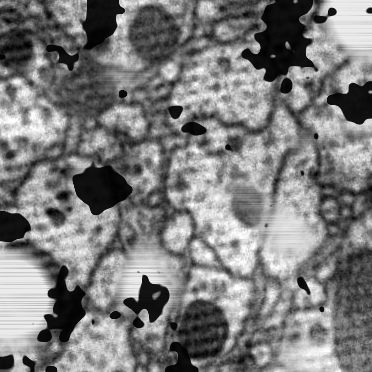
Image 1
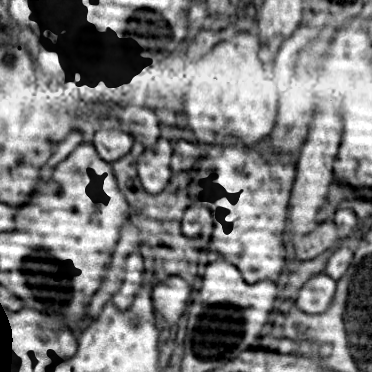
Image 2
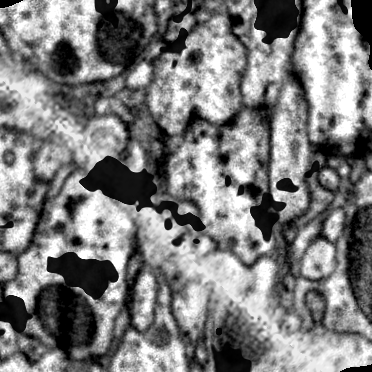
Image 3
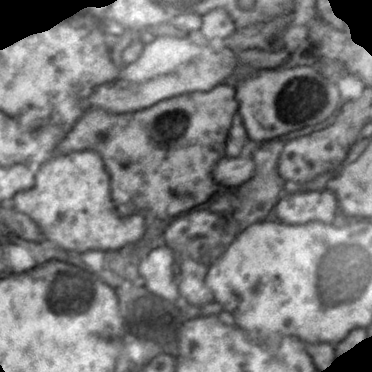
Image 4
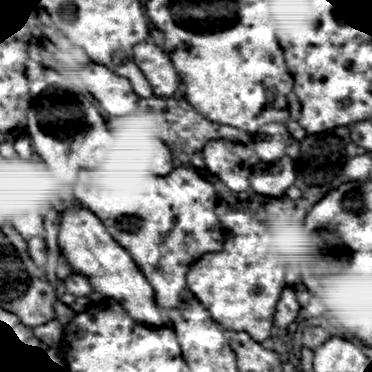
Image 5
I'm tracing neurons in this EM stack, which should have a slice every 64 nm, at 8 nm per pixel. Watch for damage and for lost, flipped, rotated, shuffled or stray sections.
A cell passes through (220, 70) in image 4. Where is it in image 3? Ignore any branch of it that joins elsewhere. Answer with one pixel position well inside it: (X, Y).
(292, 153)

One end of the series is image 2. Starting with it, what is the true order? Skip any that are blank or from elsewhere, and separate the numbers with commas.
2, 3, 5, 1, 4

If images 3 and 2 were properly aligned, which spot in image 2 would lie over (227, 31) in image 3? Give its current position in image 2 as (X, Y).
(253, 54)

